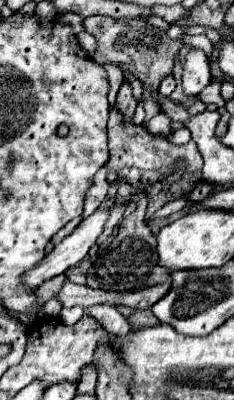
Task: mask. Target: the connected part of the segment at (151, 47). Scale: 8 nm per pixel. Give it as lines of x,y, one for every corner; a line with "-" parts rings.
87,17
85,31
97,39
97,49
93,61
99,65
111,63
123,71
135,75
145,89
157,89
165,75
171,75
175,55
181,51
183,43
173,41
167,35
159,35
159,29
145,19
113,19
113,17

